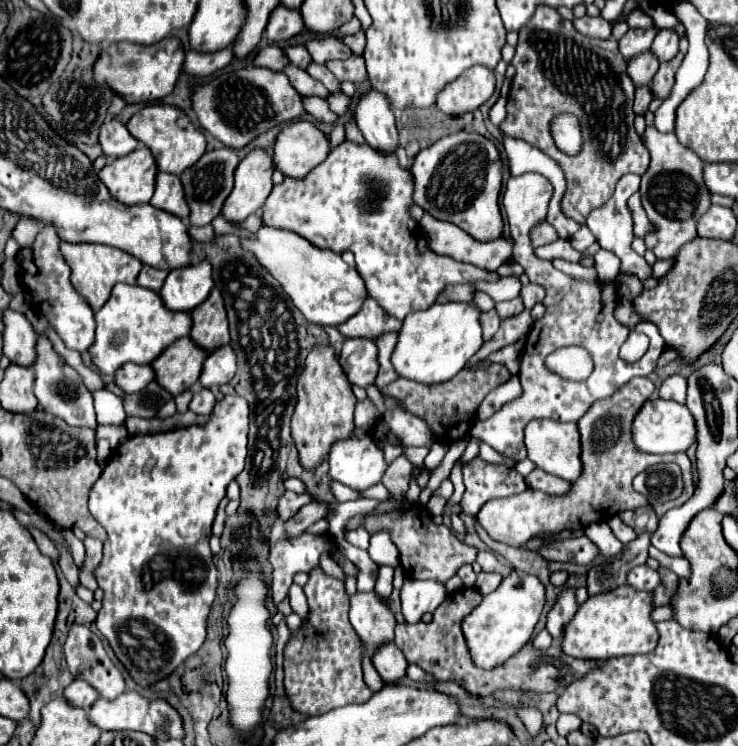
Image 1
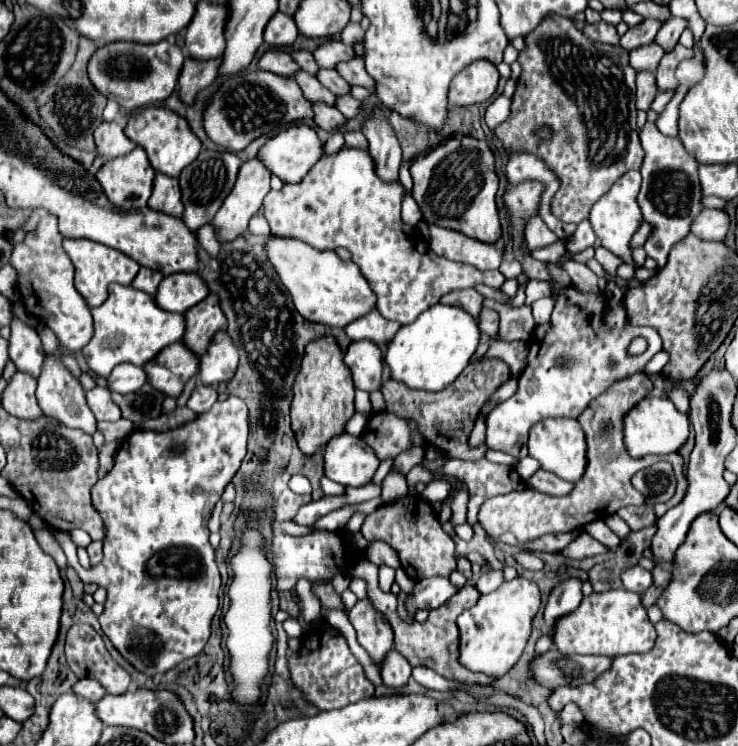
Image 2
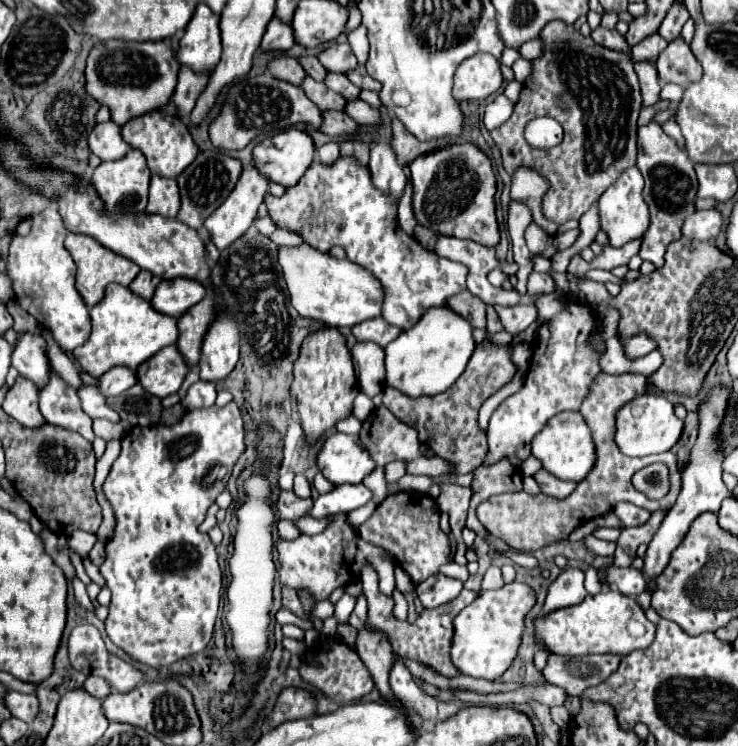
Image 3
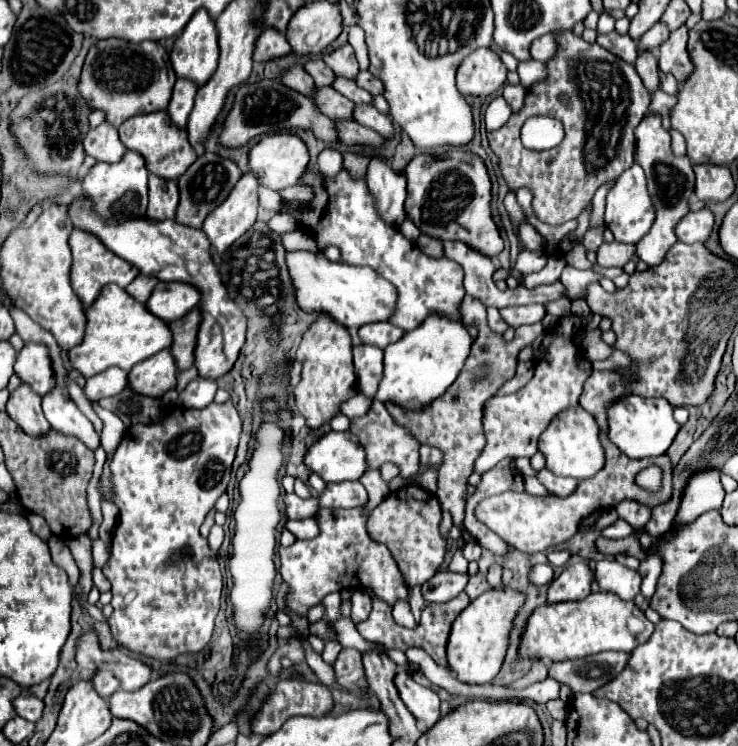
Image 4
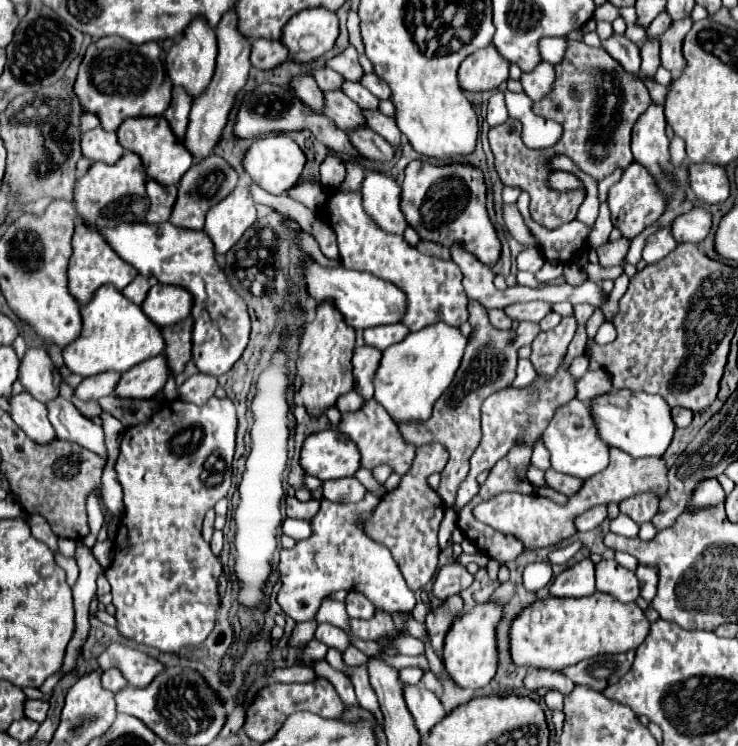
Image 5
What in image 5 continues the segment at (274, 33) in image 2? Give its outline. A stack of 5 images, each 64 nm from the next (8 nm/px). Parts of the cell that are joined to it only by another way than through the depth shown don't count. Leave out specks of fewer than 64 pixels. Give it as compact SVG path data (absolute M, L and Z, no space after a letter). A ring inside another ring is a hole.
M256 38L252 42L252 66L260 68L260 70L268 70L268 68L276 68L278 64L286 62L288 58L288 50L284 50L280 40L268 40L268 38Z

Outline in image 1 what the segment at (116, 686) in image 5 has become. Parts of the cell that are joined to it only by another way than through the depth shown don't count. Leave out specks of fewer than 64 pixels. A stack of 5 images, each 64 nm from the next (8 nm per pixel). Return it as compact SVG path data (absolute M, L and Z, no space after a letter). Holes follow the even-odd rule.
M74 680L66 690L64 690L64 698L70 702L70 706L74 708L90 708L94 704L94 700L98 698L98 692L84 680Z

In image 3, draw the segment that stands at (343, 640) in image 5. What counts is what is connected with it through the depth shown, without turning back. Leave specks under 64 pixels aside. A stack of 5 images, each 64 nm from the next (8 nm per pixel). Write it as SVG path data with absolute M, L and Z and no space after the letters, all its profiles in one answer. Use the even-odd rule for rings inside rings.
M281 608L277 612L275 618L276 621L282 626L285 624L295 624L303 630L314 628L310 621L300 619L299 617L297 617L285 608Z

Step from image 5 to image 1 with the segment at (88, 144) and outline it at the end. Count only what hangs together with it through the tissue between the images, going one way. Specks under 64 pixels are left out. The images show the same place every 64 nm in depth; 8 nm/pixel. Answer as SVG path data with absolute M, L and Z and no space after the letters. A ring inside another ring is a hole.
M112 118L100 128L100 146L108 158L120 158L136 150L140 142L128 132L126 124L122 124L118 118Z

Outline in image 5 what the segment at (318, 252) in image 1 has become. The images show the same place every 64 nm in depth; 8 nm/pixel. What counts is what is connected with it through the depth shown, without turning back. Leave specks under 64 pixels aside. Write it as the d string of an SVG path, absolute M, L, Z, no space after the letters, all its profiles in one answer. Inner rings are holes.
M304 260L300 264L306 280L306 292L310 298L314 298L318 304L330 300L336 310L342 314L344 322L352 328L370 328L370 326L380 326L380 324L396 324L400 322L404 310L406 310L406 300L400 288L396 288L392 282L376 278L374 274L360 272L360 270L348 270L342 264L328 268L322 266L314 260Z

